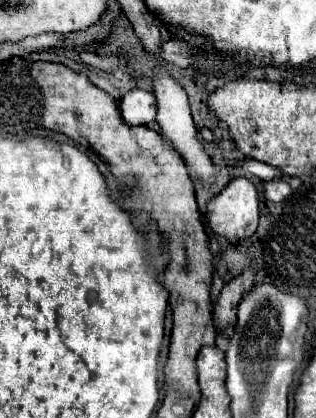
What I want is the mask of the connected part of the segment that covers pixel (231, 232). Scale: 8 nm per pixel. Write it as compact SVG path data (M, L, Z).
M239 176L231 180L217 196L207 204L209 228L231 240L239 242L255 234L259 222L259 198L251 180Z

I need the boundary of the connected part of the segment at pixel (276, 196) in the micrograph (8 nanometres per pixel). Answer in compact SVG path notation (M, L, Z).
M277 176L277 178L269 180L269 182L263 182L263 194L271 202L283 202L291 194L291 186L287 184L285 178Z

